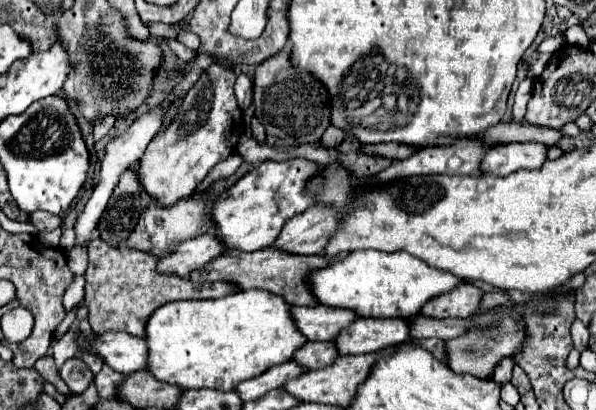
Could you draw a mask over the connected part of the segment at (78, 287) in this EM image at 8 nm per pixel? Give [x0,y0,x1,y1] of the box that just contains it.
[70,276,86,306]

